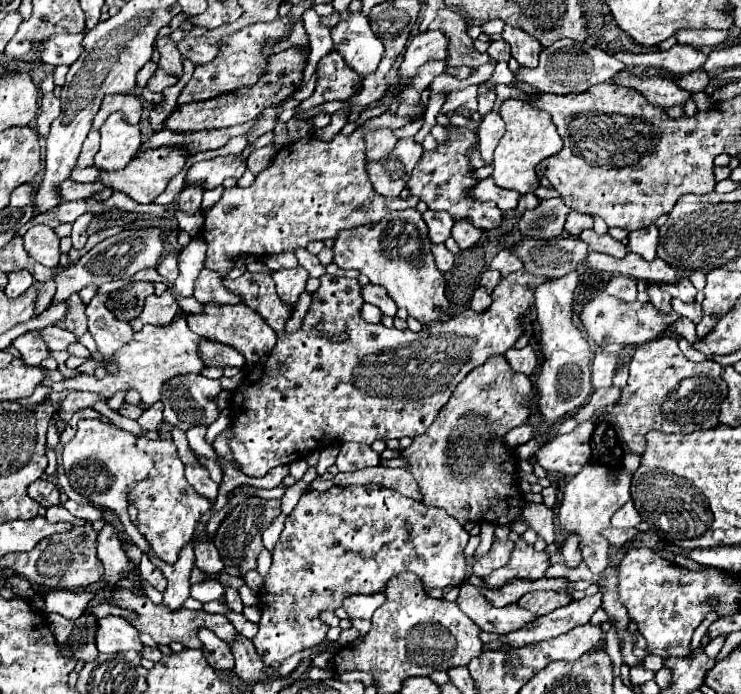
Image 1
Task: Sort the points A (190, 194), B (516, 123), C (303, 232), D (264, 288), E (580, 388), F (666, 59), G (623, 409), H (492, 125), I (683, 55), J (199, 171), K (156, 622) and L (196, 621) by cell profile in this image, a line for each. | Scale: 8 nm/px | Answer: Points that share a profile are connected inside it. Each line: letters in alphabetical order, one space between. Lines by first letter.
A
B
C
D
E
F I
G
H
J
K L

